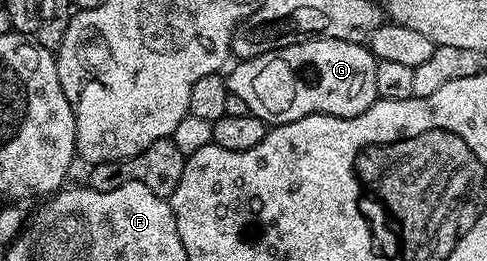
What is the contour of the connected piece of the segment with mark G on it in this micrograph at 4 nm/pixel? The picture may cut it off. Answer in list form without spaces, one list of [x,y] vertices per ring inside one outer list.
[[[306,39],[302,43],[281,47],[275,51],[264,53],[260,57],[252,57],[235,62],[229,68],[228,86],[230,93],[236,94],[248,105],[251,115],[260,117],[268,125],[291,123],[305,115],[339,115],[347,119],[367,111],[378,99],[376,93],[376,65],[378,60],[369,46],[339,39]]]

